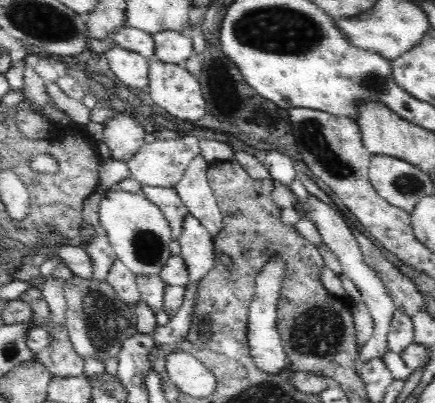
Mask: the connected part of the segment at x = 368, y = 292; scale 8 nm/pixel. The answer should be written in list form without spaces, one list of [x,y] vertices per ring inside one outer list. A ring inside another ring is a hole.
[[[311,194],[310,197],[308,197],[308,211],[310,211],[310,216],[313,218],[316,227],[321,233],[325,246],[338,258],[338,261],[342,263],[344,275],[359,289],[363,302],[374,318],[374,333],[370,341],[362,347],[362,351],[360,351],[358,355],[364,362],[367,362],[372,356],[381,358],[389,347],[387,344],[387,335],[394,313],[396,313],[396,304],[393,302],[392,296],[390,292],[388,292],[388,288],[384,285],[382,278],[365,262],[359,243],[351,232],[352,226],[349,224],[348,220],[332,207],[322,203],[317,197]]]

